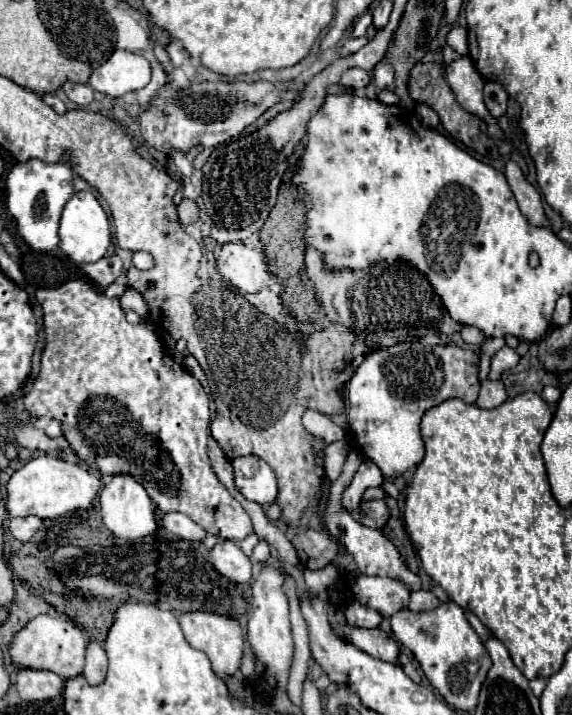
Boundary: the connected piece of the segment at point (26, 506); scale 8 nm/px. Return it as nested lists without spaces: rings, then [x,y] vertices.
[[[42,455],[16,469],[14,475],[10,477],[6,485],[8,491],[6,513],[8,517],[28,517],[28,515],[36,515],[42,519],[60,517],[66,515],[66,511],[92,507],[94,497],[100,489],[102,481],[96,475],[82,469],[80,465],[66,463],[52,455]]]

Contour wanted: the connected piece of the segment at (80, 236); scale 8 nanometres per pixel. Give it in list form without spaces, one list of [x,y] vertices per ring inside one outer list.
[[[78,191],[72,195],[72,199],[66,203],[60,219],[60,249],[66,257],[82,263],[94,263],[102,259],[110,247],[110,225],[104,209],[100,207],[98,199],[90,191]]]

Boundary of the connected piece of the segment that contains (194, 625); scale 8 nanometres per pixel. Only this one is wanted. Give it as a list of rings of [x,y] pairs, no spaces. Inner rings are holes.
[[[182,613],[180,615],[180,625],[182,625],[186,641],[194,649],[200,649],[208,655],[208,659],[212,663],[212,671],[220,679],[226,679],[226,677],[230,677],[238,671],[240,659],[242,659],[244,637],[242,637],[242,627],[236,619],[220,617],[220,615],[214,615],[214,613]]]

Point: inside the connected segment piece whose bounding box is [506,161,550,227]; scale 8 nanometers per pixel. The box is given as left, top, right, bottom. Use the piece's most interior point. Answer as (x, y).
(529, 201)

